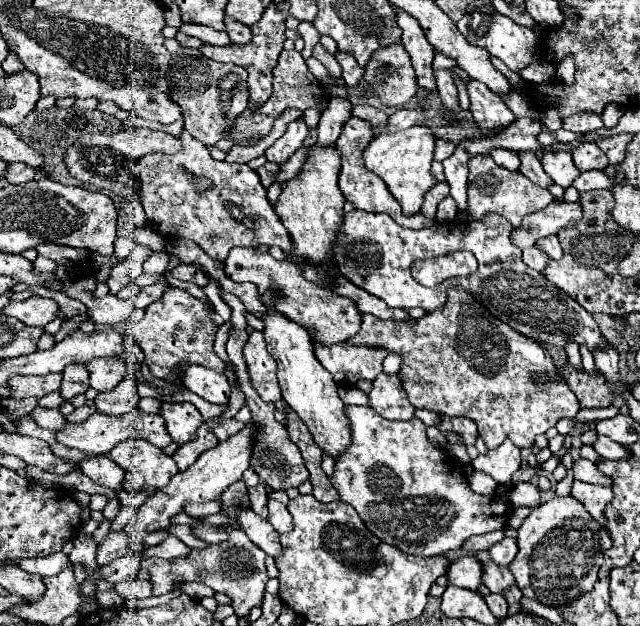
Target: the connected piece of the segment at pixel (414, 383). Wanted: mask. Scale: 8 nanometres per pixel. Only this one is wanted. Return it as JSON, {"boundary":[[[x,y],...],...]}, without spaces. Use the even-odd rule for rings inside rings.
{"boundary":[[[462,288],[448,290],[448,304],[444,308],[428,312],[420,320],[410,320],[408,324],[386,322],[372,314],[364,314],[360,336],[356,336],[352,344],[380,344],[390,352],[400,352],[404,364],[398,374],[408,392],[408,400],[416,408],[426,408],[446,416],[472,418],[478,424],[480,438],[488,448],[498,448],[504,440],[512,440],[518,448],[530,448],[536,442],[536,436],[546,434],[546,430],[556,426],[560,418],[574,418],[580,410],[576,394],[558,374],[550,352],[538,342],[522,336],[508,324],[494,318],[470,296],[470,292]],[[540,374],[546,374],[548,382],[538,382]]]}

